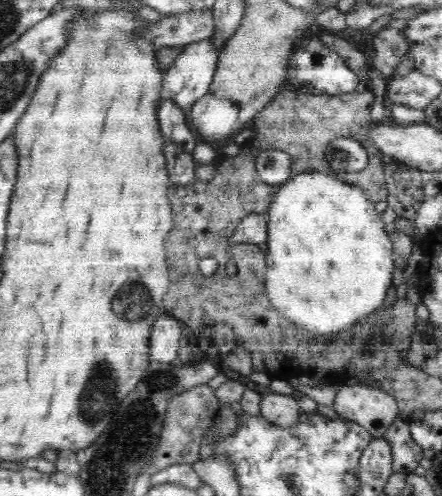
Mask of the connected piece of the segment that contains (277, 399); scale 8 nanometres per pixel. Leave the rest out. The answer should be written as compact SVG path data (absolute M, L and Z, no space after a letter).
M274 393L262 396L260 415L280 427L288 427L289 424L296 423L300 410L294 396Z

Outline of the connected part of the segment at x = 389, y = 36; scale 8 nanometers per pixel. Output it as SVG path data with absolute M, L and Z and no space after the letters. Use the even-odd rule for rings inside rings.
M383 28L373 36L375 48L373 65L376 70L380 70L384 78L393 77L402 56L409 54L409 46L401 35L402 32L397 31L396 28Z

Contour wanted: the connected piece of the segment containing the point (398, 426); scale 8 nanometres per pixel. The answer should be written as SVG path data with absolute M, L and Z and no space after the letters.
M397 417L393 426L387 431L386 438L391 440L393 453L393 472L414 473L422 460L422 448L414 443L408 424L408 418Z

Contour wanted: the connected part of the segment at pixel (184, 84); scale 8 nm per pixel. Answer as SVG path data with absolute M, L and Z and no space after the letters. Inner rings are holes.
M204 39L187 44L184 50L177 55L173 65L164 73L162 80L162 97L174 100L182 107L183 112L188 112L199 98L208 94L218 59L218 47L215 47L215 43L212 39Z

